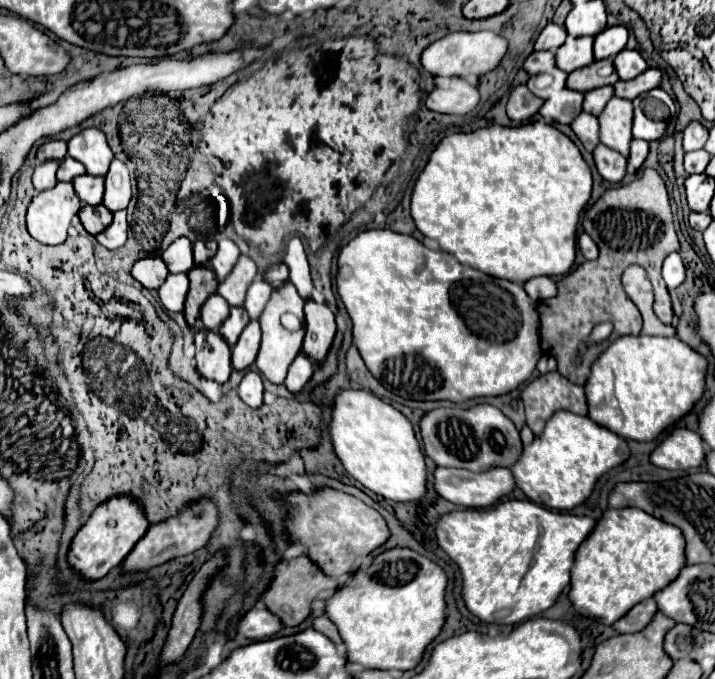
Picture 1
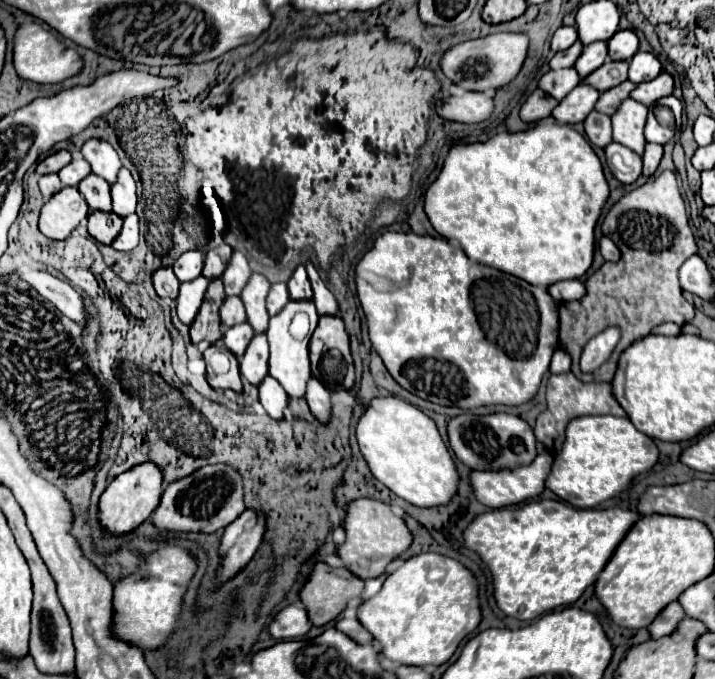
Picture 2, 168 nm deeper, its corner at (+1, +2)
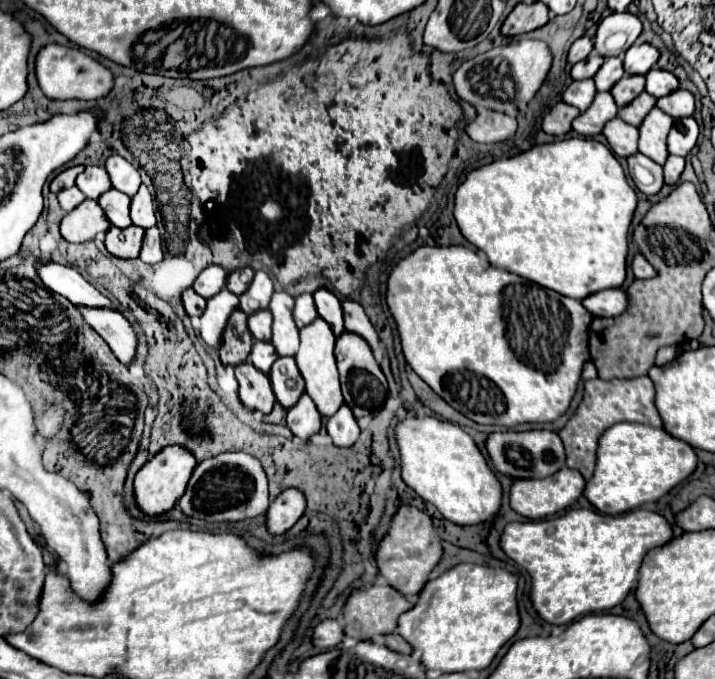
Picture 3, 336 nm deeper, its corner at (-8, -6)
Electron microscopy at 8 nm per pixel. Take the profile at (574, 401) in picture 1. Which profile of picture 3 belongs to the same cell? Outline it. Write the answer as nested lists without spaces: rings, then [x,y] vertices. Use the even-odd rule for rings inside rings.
[[[638,376],[630,380],[588,380],[584,400],[578,406],[576,414],[568,420],[568,424],[560,430],[560,438],[566,446],[568,466],[580,470],[580,474],[588,480],[594,474],[596,466],[596,450],[598,440],[610,426],[618,422],[642,422],[648,426],[662,426],[662,418],[656,410],[656,388],[648,376]]]

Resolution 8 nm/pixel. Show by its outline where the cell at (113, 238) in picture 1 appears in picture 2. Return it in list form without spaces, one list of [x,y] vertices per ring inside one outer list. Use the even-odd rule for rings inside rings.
[[[129,214],[123,218],[123,228],[119,236],[111,242],[111,246],[115,250],[133,250],[137,242],[139,242],[139,218],[137,214]]]

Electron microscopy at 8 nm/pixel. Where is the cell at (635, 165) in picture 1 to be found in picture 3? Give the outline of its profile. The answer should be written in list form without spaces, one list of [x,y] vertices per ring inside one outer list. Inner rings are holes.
[[[670,156],[664,164],[664,180],[666,184],[674,186],[680,178],[680,174],[684,172],[684,158],[678,158],[678,156]]]

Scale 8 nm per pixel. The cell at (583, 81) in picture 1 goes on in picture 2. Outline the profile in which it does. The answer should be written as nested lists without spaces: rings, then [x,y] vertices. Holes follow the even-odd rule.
[[[607,60],[603,66],[593,70],[587,78],[583,78],[581,84],[589,84],[595,90],[605,92],[605,90],[627,80],[627,66],[629,66],[629,62],[625,62],[625,60],[621,60],[621,62]]]

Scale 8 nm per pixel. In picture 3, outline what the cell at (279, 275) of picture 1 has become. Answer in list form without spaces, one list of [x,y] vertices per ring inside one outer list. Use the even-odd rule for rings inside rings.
[[[320,288],[318,292],[314,292],[314,300],[318,306],[320,318],[324,318],[332,326],[336,336],[342,336],[346,330],[344,330],[344,310],[340,300],[326,288]]]

